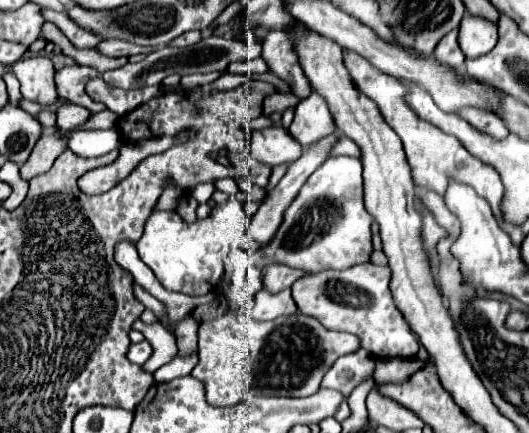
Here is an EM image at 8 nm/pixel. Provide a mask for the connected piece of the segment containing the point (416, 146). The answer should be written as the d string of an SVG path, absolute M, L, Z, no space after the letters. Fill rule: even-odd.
M345 52L345 66L347 66L351 78L355 80L357 88L363 94L367 94L371 100L377 102L383 118L401 138L417 188L435 190L437 194L443 194L447 190L447 178L453 176L455 180L473 186L477 190L477 194L483 196L491 204L491 208L495 210L495 216L499 216L497 214L499 212L499 192L505 192L505 186L501 182L501 176L495 172L495 168L491 168L489 164L471 156L455 136L445 134L443 130L435 128L433 124L427 124L425 120L419 120L415 116L415 112L411 112L411 108L403 102L403 96L407 90L399 80L383 74L381 70L371 66L363 56L359 56L355 52Z

